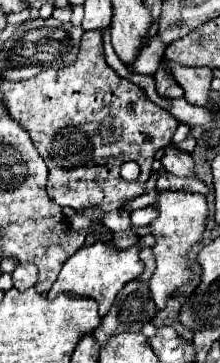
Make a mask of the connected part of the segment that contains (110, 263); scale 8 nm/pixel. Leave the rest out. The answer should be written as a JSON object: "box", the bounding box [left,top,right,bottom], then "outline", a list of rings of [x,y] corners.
{"box":[49,234,155,318],"outline":[[[151,234],[139,238],[137,244],[133,244],[127,250],[115,250],[113,246],[109,246],[107,242],[95,242],[91,246],[83,246],[79,248],[73,256],[69,256],[57,276],[57,280],[53,282],[51,290],[49,290],[49,298],[55,298],[61,292],[69,292],[75,296],[83,296],[83,298],[93,298],[99,304],[99,316],[103,318],[117,292],[131,280],[135,280],[141,272],[143,272],[143,262],[139,258],[139,252],[143,246],[152,247],[155,244],[155,238]]]}

